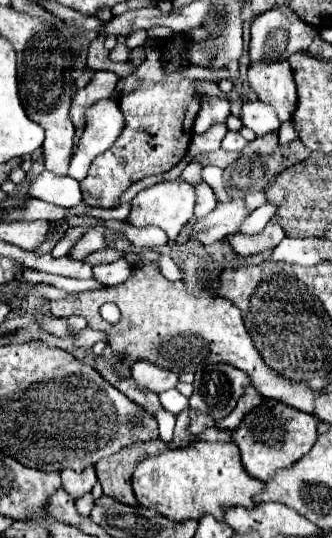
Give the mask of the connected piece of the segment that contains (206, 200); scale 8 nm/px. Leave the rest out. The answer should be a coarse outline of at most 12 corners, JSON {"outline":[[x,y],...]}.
{"outline":[[206,181],[192,183],[196,189],[196,217],[218,205],[212,187]]}

